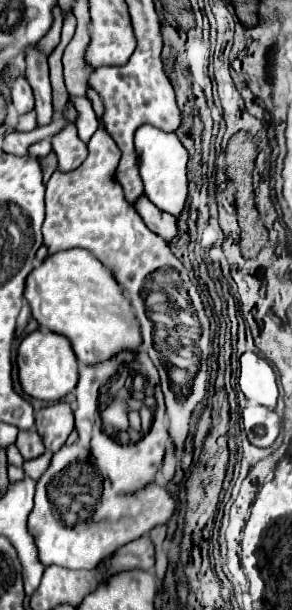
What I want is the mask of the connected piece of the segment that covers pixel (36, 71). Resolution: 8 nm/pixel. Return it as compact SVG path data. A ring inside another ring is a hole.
M29 48L25 54L25 76L29 84L33 84L35 92L35 110L37 110L37 126L45 126L51 122L53 106L51 106L51 82L49 82L49 64L47 56L35 48Z

